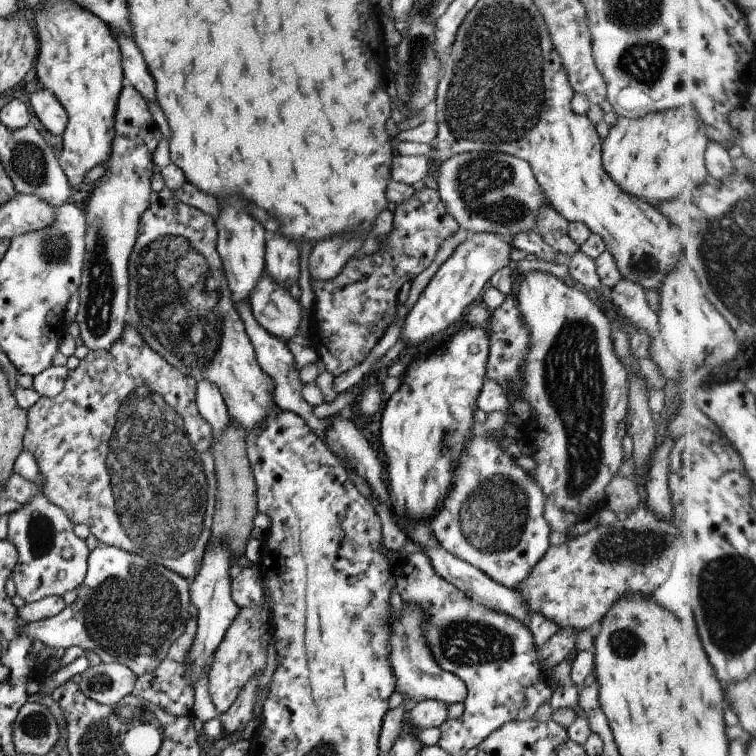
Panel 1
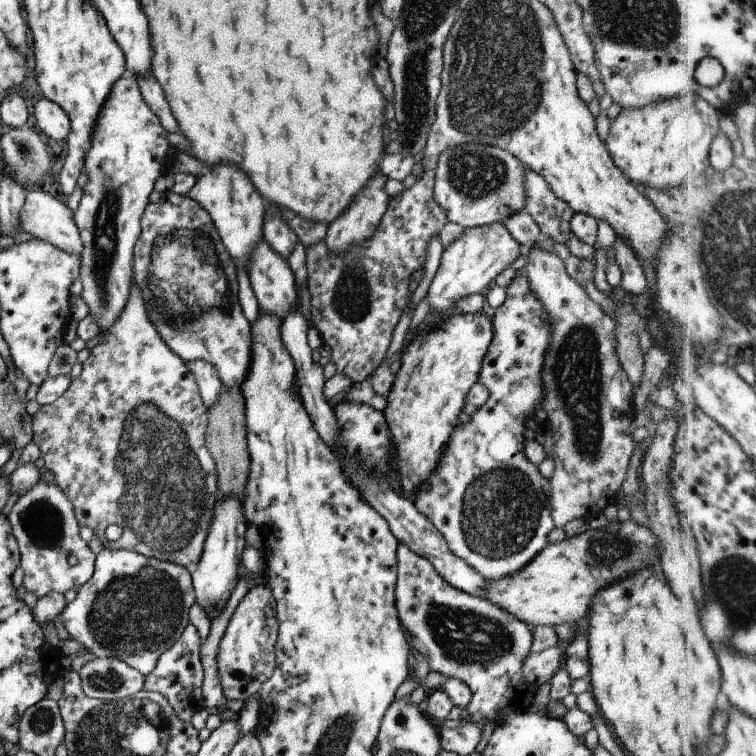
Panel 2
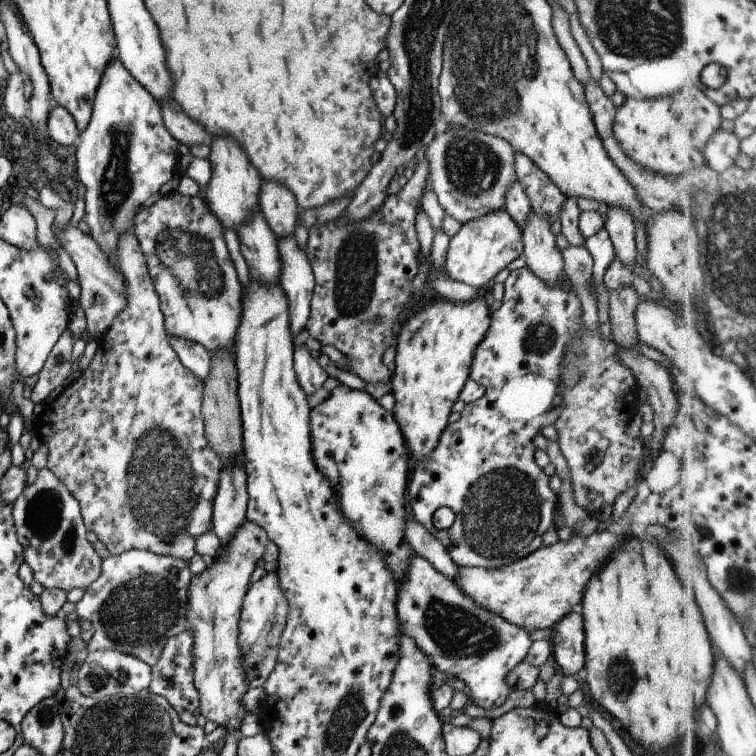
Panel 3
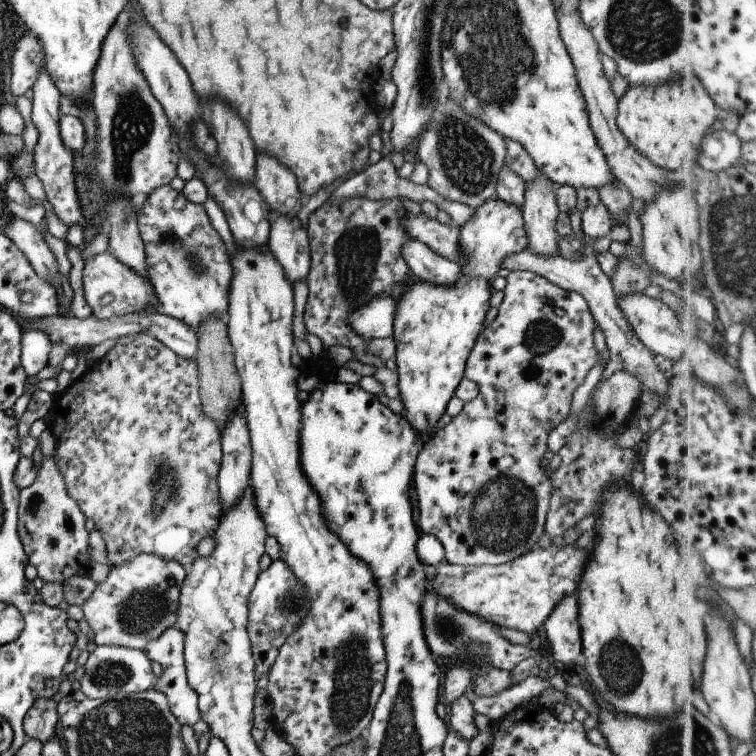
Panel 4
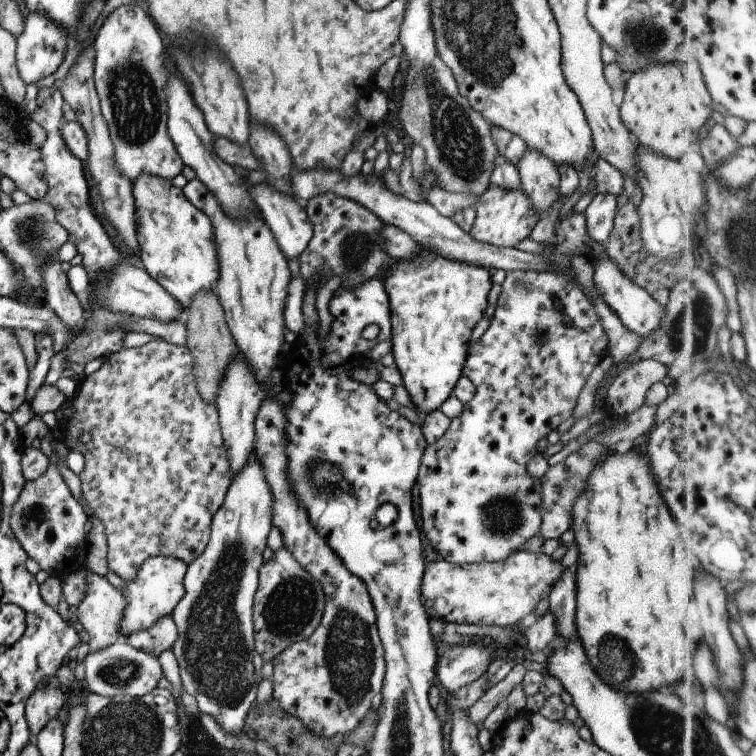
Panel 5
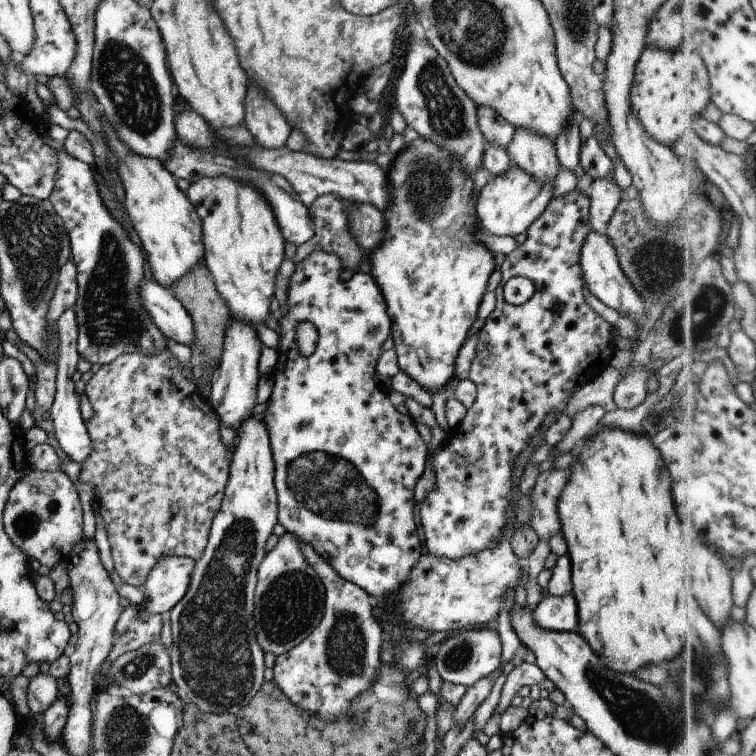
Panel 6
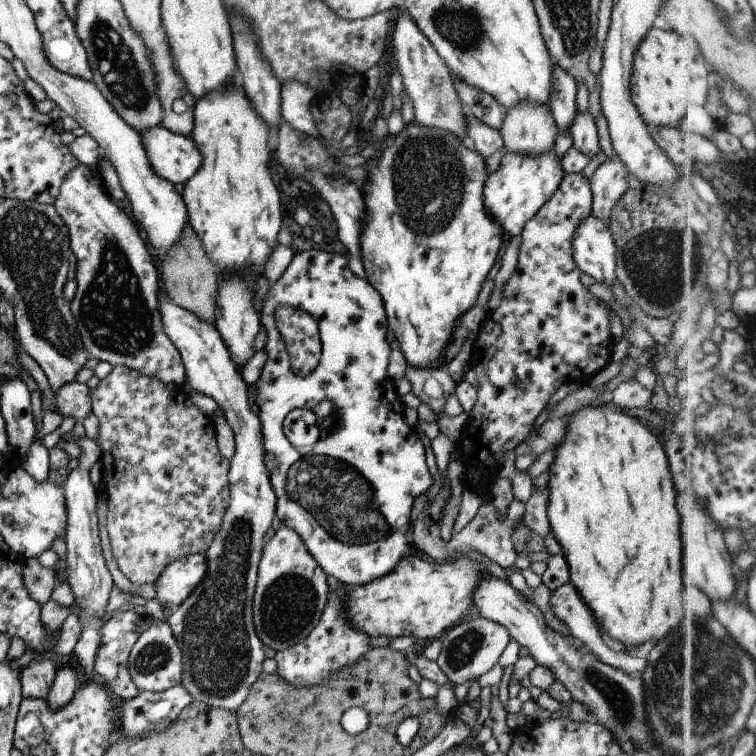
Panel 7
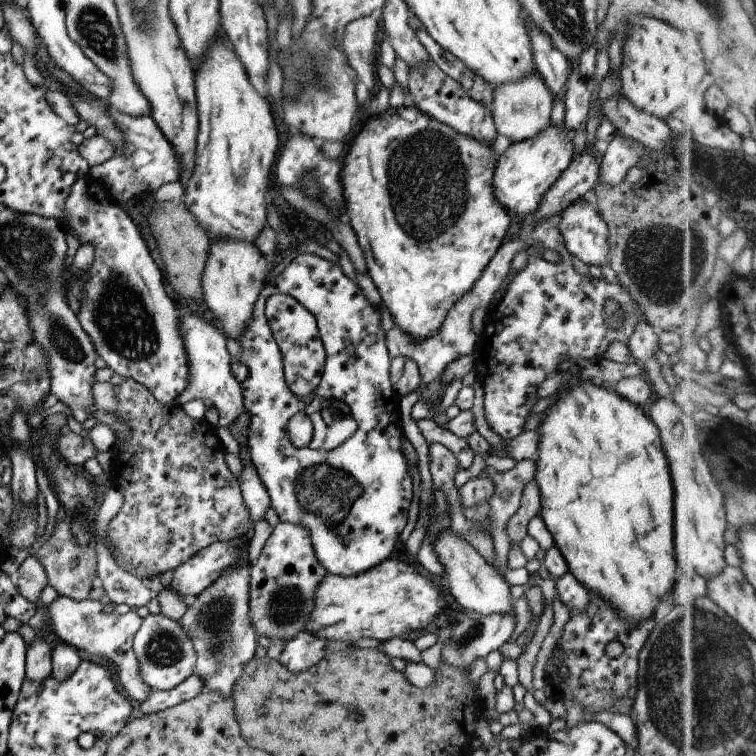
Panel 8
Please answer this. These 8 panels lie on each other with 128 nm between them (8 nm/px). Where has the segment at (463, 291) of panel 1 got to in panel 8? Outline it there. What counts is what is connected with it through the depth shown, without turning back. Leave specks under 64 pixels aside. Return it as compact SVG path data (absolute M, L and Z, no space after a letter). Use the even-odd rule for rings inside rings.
M565 122L559 126L551 123L548 128L544 128L538 136L534 136L534 138L530 138L530 140L512 142L507 150L499 156L494 171L494 178L492 178L492 186L496 200L500 200L500 204L508 210L508 214L511 217L520 216L524 220L527 220L538 210L538 206L540 206L540 202L542 202L546 190L550 189L550 186L560 178L564 170L566 170L572 162L574 153L572 134L573 133L566 128Z

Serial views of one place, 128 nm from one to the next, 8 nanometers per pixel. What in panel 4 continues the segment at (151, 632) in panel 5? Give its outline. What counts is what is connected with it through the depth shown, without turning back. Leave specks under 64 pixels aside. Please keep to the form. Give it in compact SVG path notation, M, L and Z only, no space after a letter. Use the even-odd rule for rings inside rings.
M170 627L164 630L158 638L150 640L144 648L144 654L148 656L152 662L158 662L162 666L162 674L156 679L155 688L164 692L168 700L172 714L176 716L176 720L182 726L194 726L201 719L198 706L198 694L188 684L186 678L186 666L184 666L184 632L177 627Z

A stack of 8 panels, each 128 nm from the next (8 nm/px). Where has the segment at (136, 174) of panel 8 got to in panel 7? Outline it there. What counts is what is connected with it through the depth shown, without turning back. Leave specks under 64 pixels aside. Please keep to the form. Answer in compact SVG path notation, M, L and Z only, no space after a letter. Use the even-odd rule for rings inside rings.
M165 127L140 134L149 164L160 177L174 185L184 184L200 171L202 154L188 136L178 135Z

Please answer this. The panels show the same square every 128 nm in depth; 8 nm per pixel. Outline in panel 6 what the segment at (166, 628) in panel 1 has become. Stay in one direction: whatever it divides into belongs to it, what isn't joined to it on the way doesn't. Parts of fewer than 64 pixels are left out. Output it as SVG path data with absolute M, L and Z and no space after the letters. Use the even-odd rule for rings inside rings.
M166 556L159 559L141 588L144 601L141 607L150 615L172 611L189 588L195 561L189 557Z

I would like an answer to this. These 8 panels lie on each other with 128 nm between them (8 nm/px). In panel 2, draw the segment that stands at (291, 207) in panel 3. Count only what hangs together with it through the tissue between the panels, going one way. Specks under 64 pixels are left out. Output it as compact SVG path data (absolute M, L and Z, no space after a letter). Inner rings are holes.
M268 210L263 225L263 240L272 251L279 253L279 256L287 262L298 243L296 234L280 219L277 212L268 212Z

